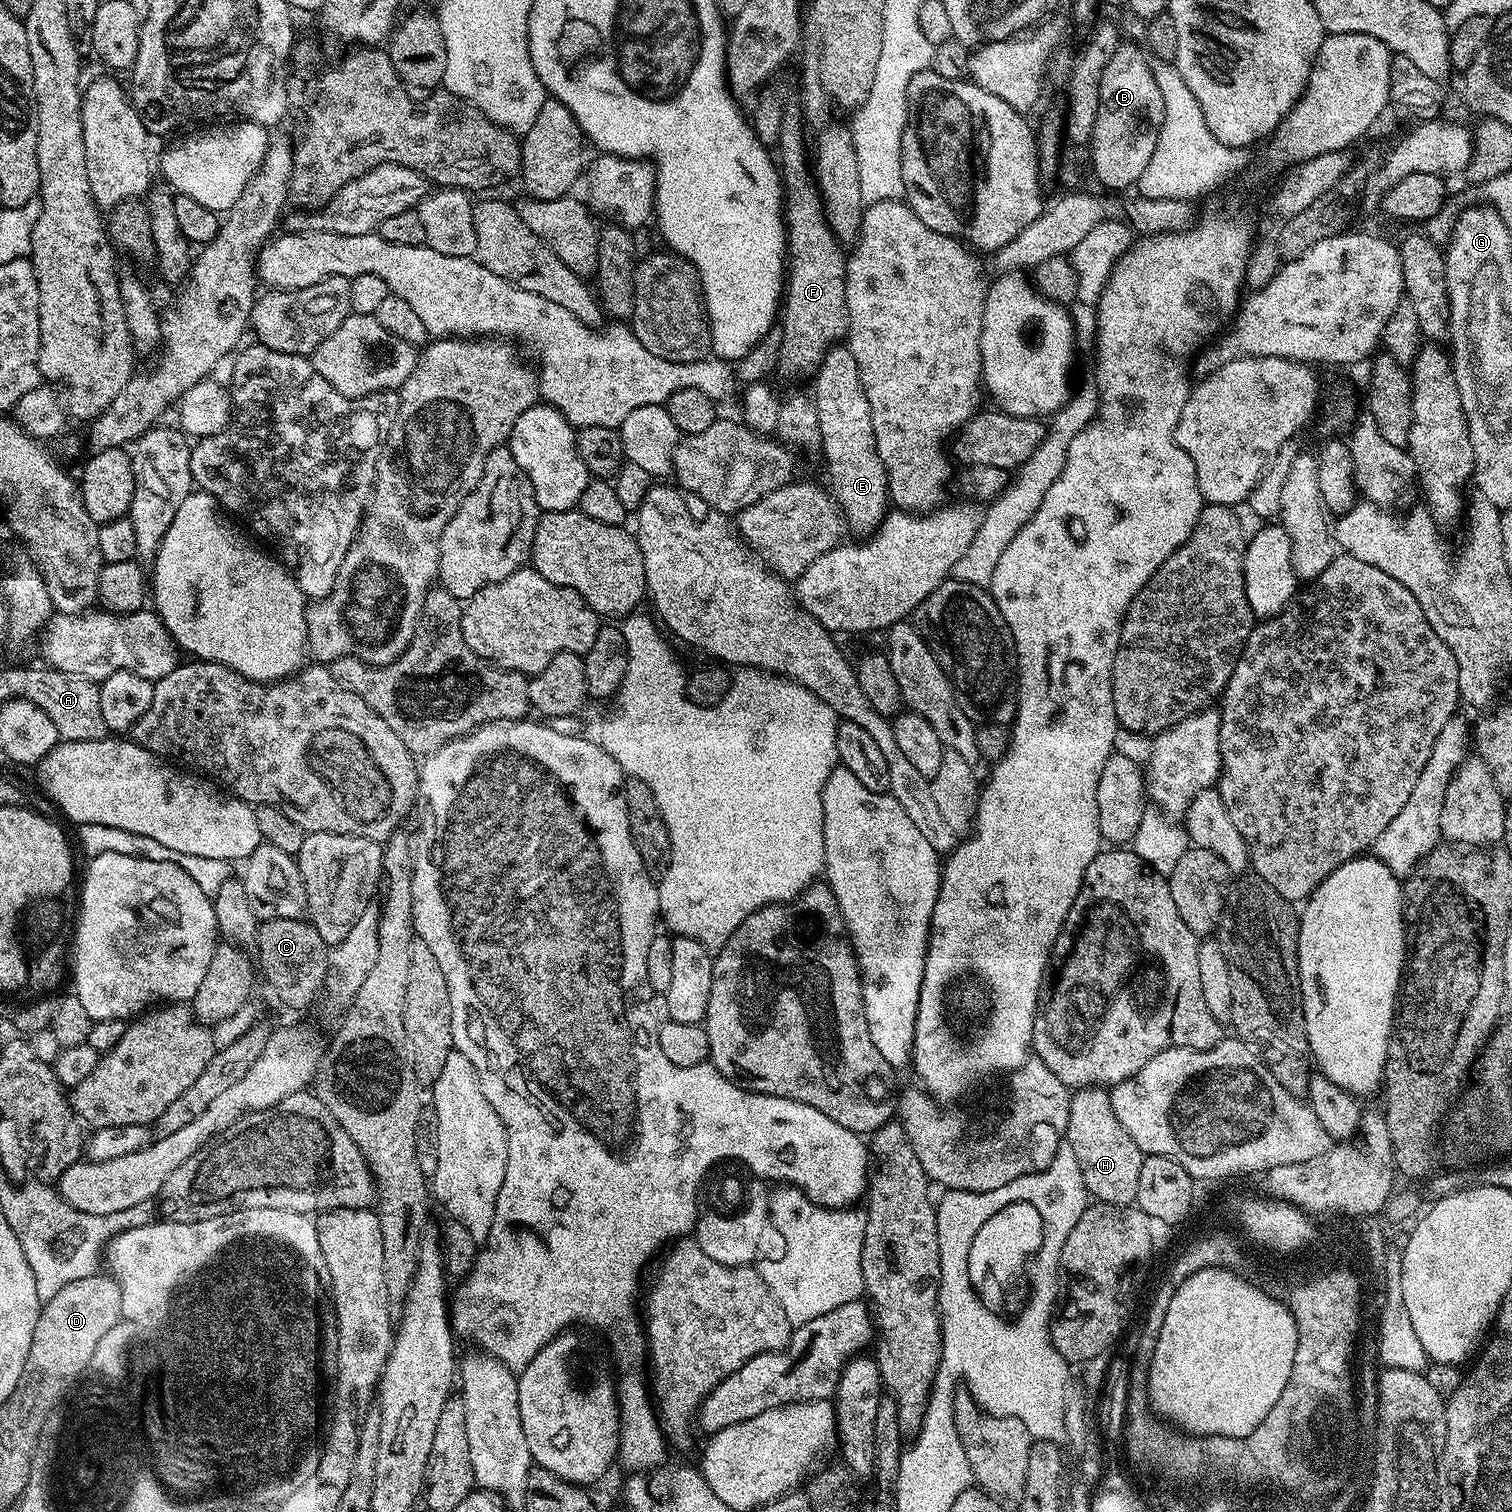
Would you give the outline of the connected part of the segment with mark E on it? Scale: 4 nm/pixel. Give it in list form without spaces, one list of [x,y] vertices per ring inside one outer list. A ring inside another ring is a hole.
[[[833,346],[828,349],[828,352],[822,358],[820,367],[816,369],[814,373],[814,379],[816,379],[816,385],[810,388],[811,395],[814,397],[814,403],[816,409],[818,409],[818,418],[820,419],[820,425],[822,426],[822,457],[828,463],[828,480],[832,483],[830,487],[831,495],[836,501],[836,505],[840,508],[840,515],[843,523],[852,532],[857,532],[857,537],[867,538],[872,535],[873,532],[879,528],[880,524],[884,521],[884,517],[888,515],[890,511],[890,501],[888,498],[888,475],[884,469],[884,459],[878,454],[876,449],[876,439],[874,438],[874,422],[872,421],[872,407],[870,402],[866,402],[866,390],[862,386],[862,378],[858,374],[858,362],[854,362],[854,354],[849,350],[847,346]]]

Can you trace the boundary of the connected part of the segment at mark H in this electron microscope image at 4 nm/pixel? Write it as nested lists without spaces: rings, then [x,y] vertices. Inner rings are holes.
[[[1089,1086],[1072,1092],[1066,1142],[1078,1158],[1078,1166],[1082,1166],[1082,1178],[1093,1199],[1124,1207],[1135,1203],[1145,1153],[1118,1122],[1107,1087]]]

